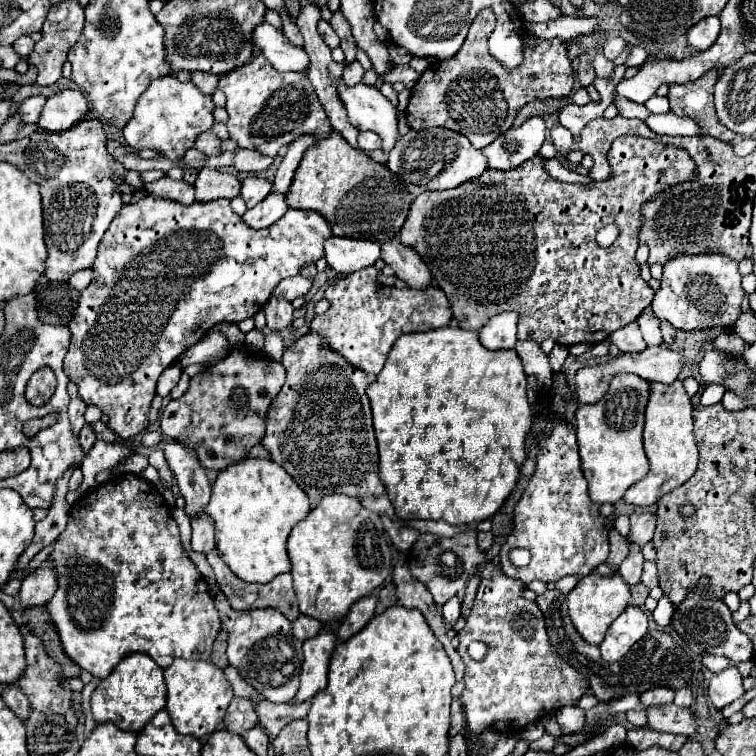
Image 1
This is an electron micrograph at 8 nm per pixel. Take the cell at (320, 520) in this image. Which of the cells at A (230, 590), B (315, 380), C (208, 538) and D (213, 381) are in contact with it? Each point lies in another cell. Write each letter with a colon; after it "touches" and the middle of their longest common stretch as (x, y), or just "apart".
A: touches (295, 592)
B: touches (337, 493)
C: apart
D: apart

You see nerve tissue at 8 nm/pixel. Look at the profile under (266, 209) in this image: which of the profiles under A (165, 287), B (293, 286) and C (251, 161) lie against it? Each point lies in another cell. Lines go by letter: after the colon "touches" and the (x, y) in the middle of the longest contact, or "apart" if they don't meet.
A: touches (264, 227)
B: apart
C: apart

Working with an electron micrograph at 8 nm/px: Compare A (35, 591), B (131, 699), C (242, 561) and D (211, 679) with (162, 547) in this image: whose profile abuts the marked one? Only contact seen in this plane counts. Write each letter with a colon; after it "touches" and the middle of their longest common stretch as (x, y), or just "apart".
A: touches (56, 580)
B: touches (132, 653)
C: apart
D: touches (186, 658)

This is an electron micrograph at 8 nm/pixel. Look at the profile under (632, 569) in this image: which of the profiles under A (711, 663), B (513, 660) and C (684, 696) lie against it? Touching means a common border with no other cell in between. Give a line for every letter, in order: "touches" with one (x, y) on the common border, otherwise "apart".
A: apart
B: apart
C: apart

